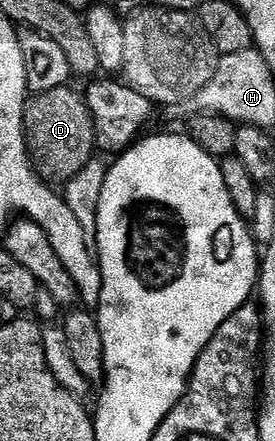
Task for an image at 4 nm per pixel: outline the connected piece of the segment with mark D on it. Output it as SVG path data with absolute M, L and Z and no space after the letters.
M68 85L49 89L40 95L32 94L23 110L23 134L27 136L27 153L31 157L31 166L35 168L35 174L40 180L48 185L66 185L70 179L77 177L77 173L81 173L81 169L85 169L85 165L93 162L94 155L91 154L96 154L97 151L89 105L84 92L74 91L73 87Z

